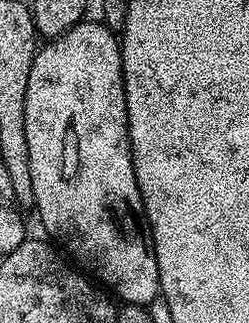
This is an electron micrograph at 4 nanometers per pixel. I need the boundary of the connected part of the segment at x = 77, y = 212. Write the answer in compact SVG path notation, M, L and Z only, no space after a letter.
M81 21L69 28L63 35L58 35L55 39L44 42L35 52L33 69L29 69L29 89L25 89L25 141L29 141L29 177L33 177L34 210L39 211L39 219L43 222L44 229L52 235L50 238L84 272L94 276L104 288L112 287L120 295L120 300L123 303L150 305L161 295L159 270L157 269L155 249L151 245L151 232L147 225L147 217L143 214L143 198L137 189L137 177L131 164L131 139L127 135L127 102L125 101L125 89L123 88L121 43L116 32L110 31L101 21L87 22Z

